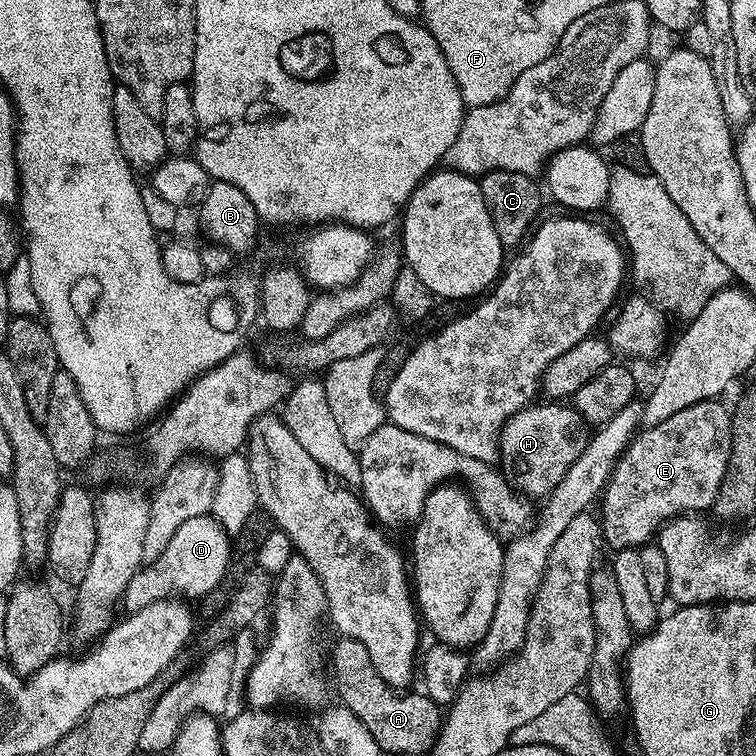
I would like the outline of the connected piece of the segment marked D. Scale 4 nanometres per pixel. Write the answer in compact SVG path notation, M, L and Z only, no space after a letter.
M215 516L190 518L190 522L182 522L182 526L174 530L174 538L170 538L166 550L162 550L156 560L145 563L134 578L130 578L122 597L123 607L128 607L127 611L133 613L159 600L204 596L214 591L224 576L229 575L228 562L231 558L229 533L224 531Z

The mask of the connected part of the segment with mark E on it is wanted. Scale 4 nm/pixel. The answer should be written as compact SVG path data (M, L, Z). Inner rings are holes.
M719 399L703 400L694 406L686 406L686 410L670 414L670 418L658 422L658 426L644 428L628 445L602 493L602 540L607 547L609 544L612 550L639 549L659 533L660 525L665 520L685 514L704 514L711 509L728 469L732 446L732 412L729 405L720 403L724 402Z

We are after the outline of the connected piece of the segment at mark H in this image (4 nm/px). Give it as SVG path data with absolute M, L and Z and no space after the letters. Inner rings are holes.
M564 402L540 403L533 403L511 416L498 441L498 452L502 460L504 456L512 487L528 498L548 497L590 441L589 429L575 408Z

